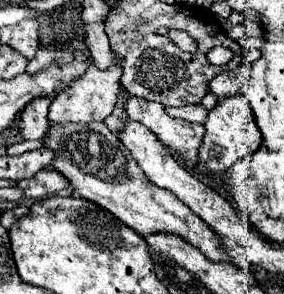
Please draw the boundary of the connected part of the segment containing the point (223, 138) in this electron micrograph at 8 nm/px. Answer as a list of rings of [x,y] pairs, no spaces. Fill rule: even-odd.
[[[236,93],[234,97],[218,99],[216,107],[208,113],[204,127],[206,127],[206,135],[204,135],[204,141],[200,147],[200,161],[208,167],[210,173],[226,171],[242,157],[254,153],[262,141],[260,129],[254,121],[254,113],[250,109],[250,101],[246,101],[246,97],[242,97],[242,93]]]

